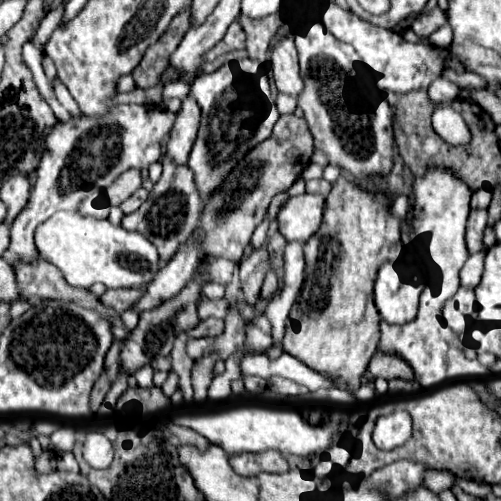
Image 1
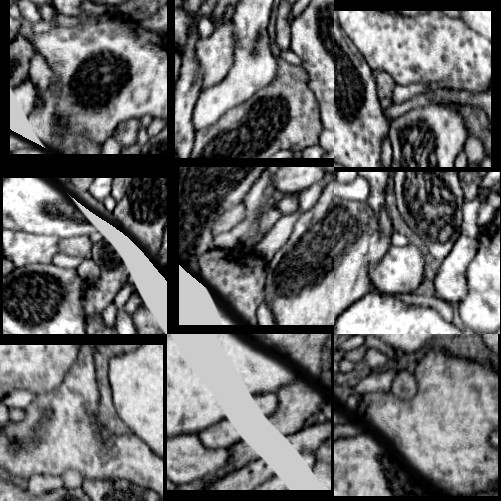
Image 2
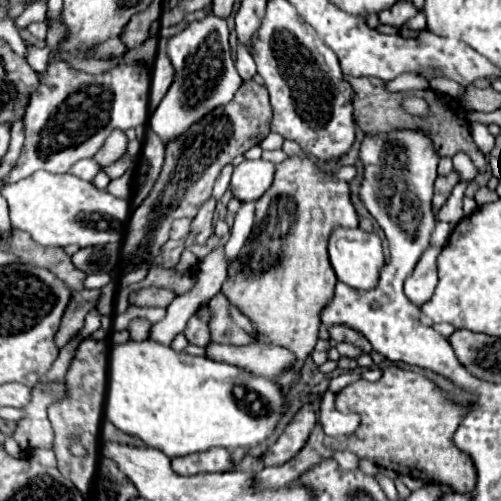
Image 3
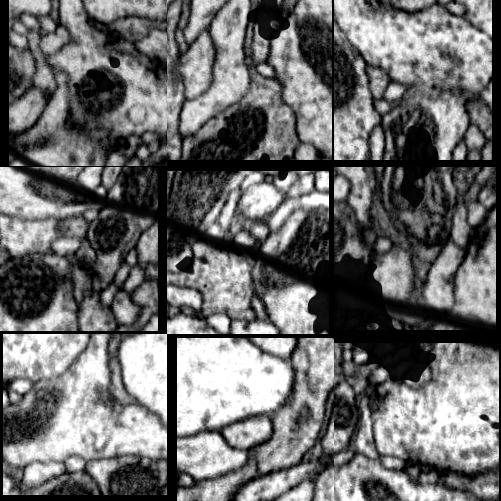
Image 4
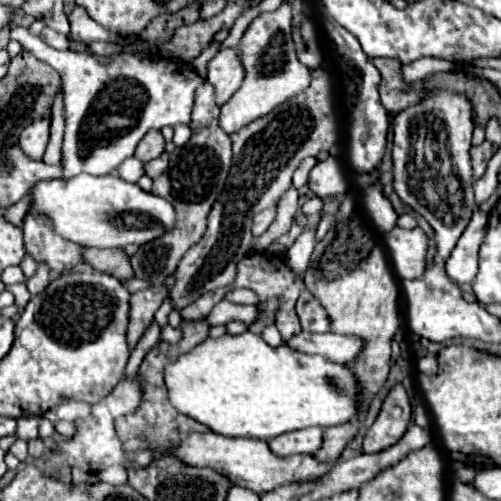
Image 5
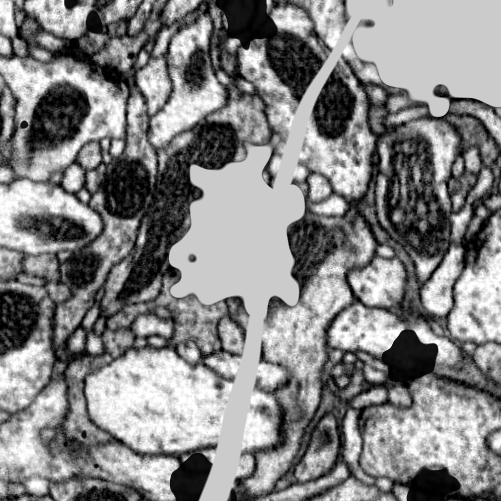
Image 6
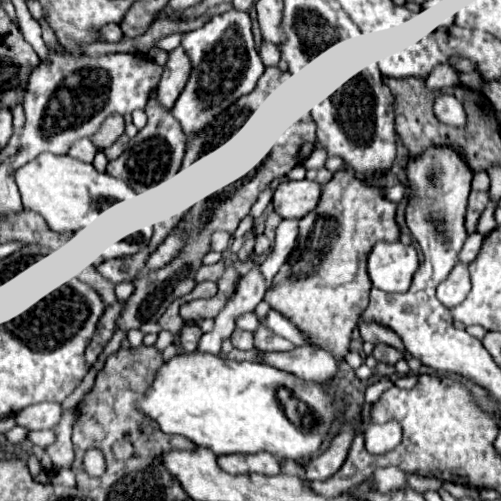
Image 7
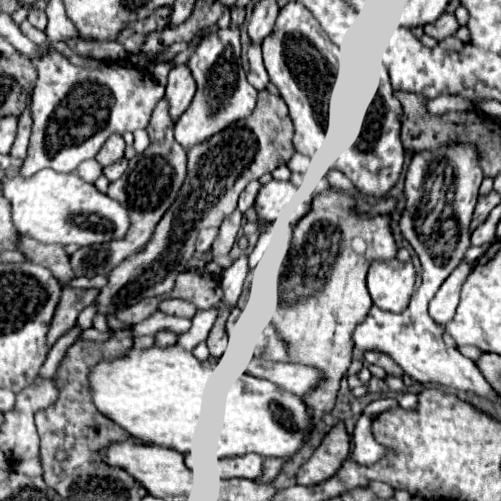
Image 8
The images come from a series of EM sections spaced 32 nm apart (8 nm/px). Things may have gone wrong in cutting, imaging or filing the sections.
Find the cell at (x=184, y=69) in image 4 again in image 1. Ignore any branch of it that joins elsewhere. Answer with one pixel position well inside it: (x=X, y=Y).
(x=184, y=134)

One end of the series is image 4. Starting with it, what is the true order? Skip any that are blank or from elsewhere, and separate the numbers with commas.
4, 2, 6, 5, 8, 3, 7, 1

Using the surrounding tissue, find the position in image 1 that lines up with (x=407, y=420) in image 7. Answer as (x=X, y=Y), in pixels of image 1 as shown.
(x=417, y=413)

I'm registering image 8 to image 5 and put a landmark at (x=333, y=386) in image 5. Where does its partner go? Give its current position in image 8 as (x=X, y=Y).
(x=277, y=414)

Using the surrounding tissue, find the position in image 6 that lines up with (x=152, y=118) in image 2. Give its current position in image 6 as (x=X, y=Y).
(x=112, y=141)

